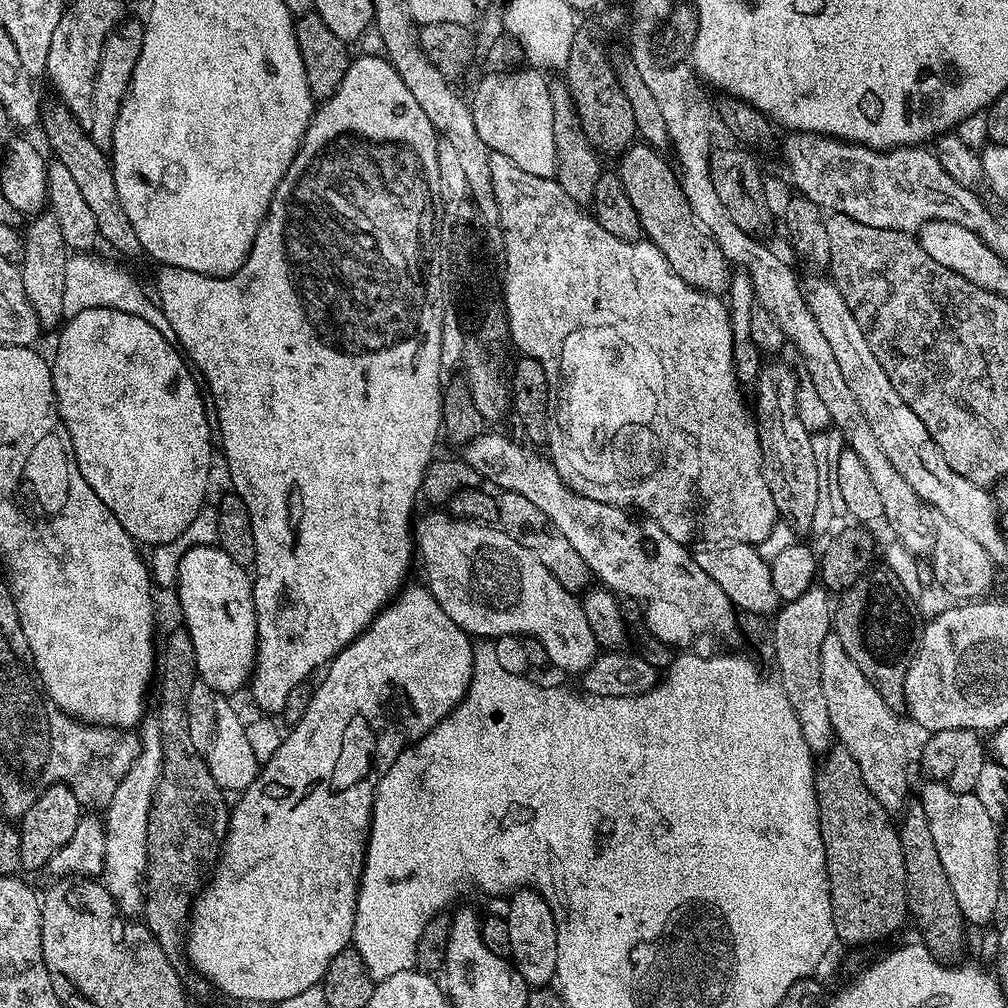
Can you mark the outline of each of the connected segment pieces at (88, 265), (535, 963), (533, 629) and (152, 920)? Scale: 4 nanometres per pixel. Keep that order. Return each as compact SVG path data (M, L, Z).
M72 254L66 262L65 291L62 297L62 312L65 319L72 319L83 310L114 309L122 313L132 314L136 318L145 319L162 338L175 343L174 328L166 319L166 314L159 303L145 290L141 284L124 269L96 256L96 254Z
M517 888L511 893L506 919L510 926L510 960L522 974L529 989L547 988L556 979L558 966L558 930L554 926L554 914L540 892L532 888Z
M428 510L414 524L414 544L418 549L418 560L424 563L426 587L433 598L450 614L463 632L473 638L495 638L497 636L519 636L537 640L549 655L549 665L564 672L583 672L590 667L598 655L598 645L590 622L586 622L583 603L577 593L566 590L542 562L526 546L514 542L504 529L488 522L477 522L457 518L444 510Z
M177 626L164 640L164 648L158 652L158 684L160 680L160 733L162 734L162 774L154 790L154 798L146 826L146 850L148 851L148 871L144 881L144 911L142 923L162 946L166 955L173 958L186 944L186 925L192 910L192 901L199 893L206 877L215 869L228 833L229 801L224 801L226 792L214 780L208 768L205 753L194 747L190 738L190 722L186 714L186 698L190 698L190 686L197 680L194 642L190 642L187 628Z

